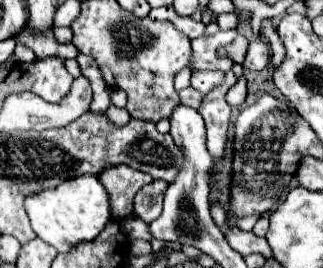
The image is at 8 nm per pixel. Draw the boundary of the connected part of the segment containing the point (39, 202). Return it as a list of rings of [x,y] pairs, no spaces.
[[[90,174],[66,180],[56,190],[44,190],[36,196],[26,198],[26,212],[36,236],[54,246],[58,252],[70,252],[76,244],[94,240],[108,222],[114,222],[106,188],[96,176]]]

